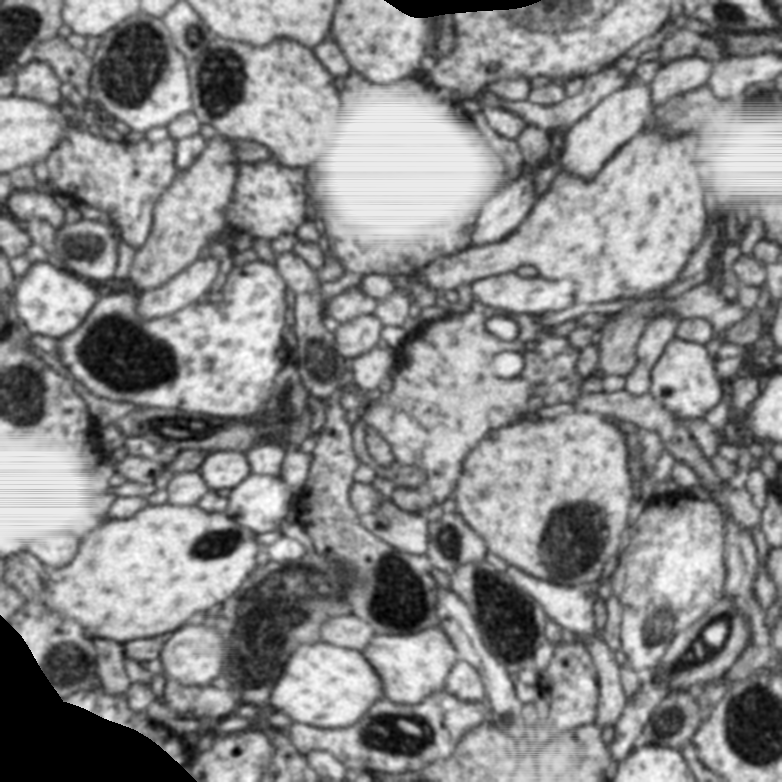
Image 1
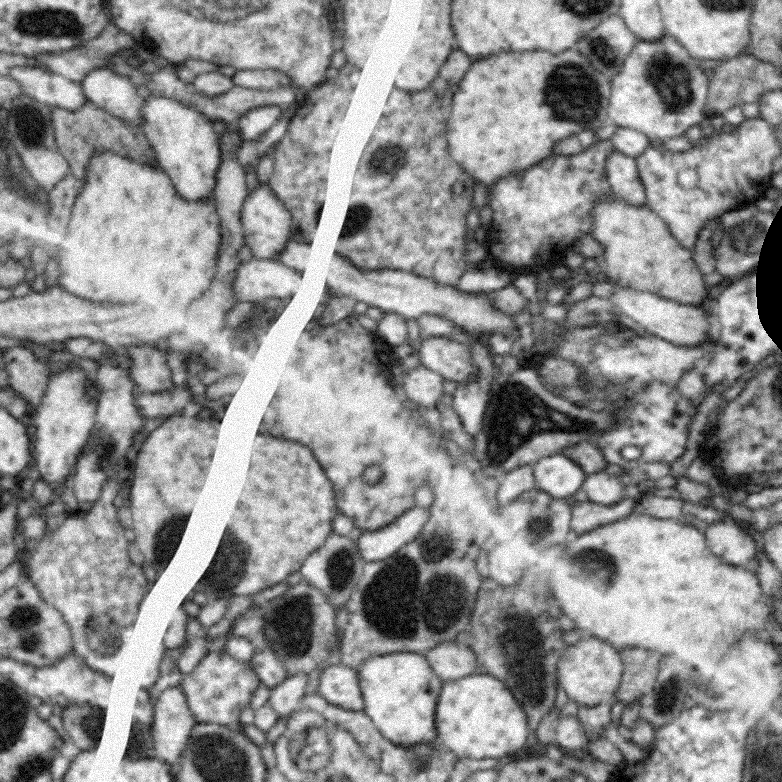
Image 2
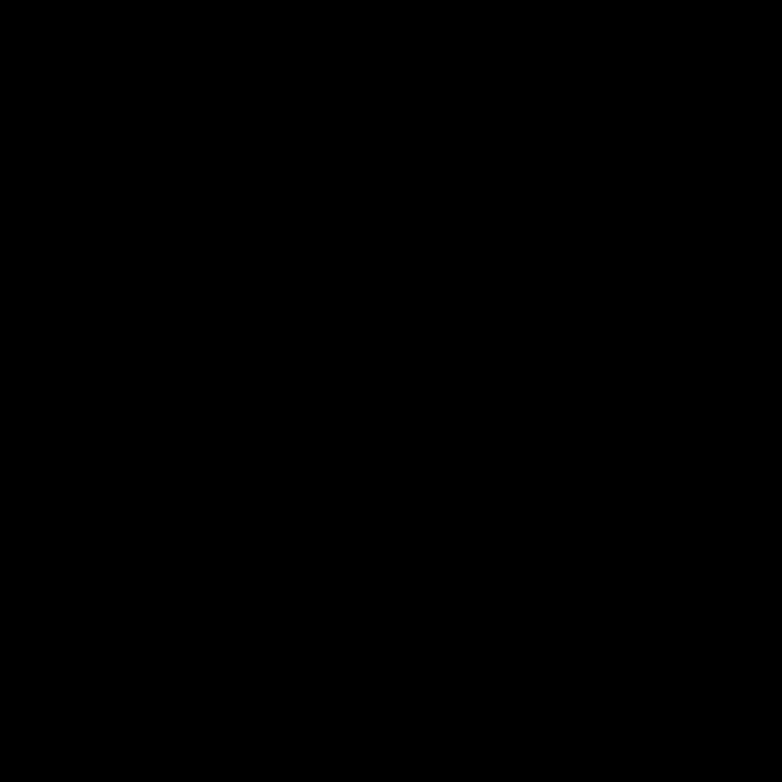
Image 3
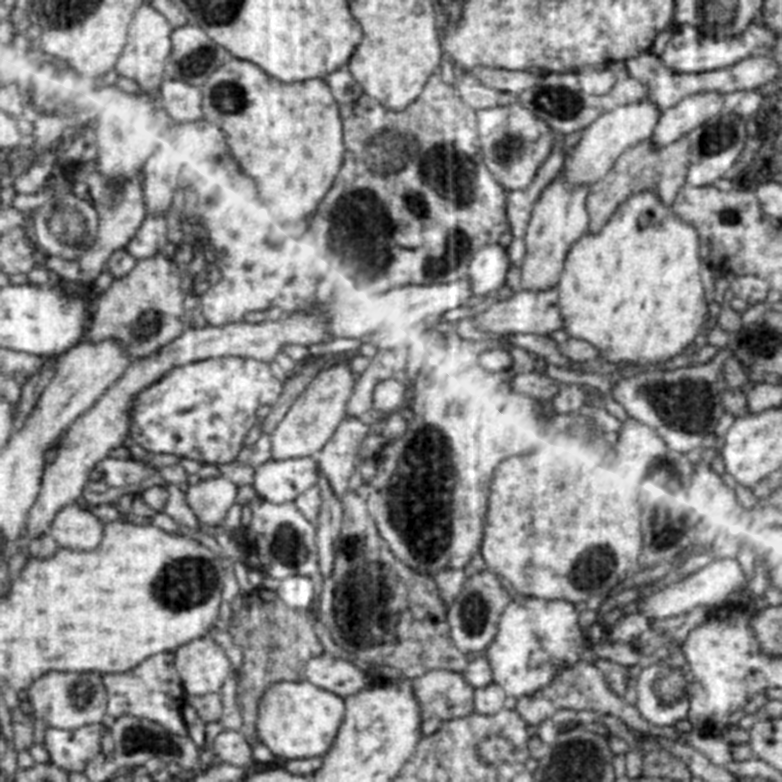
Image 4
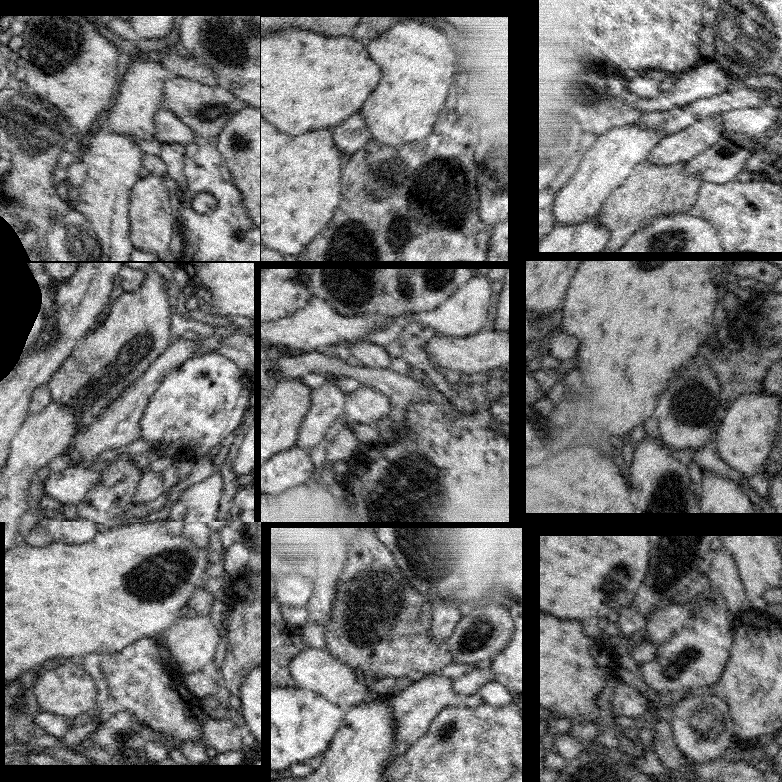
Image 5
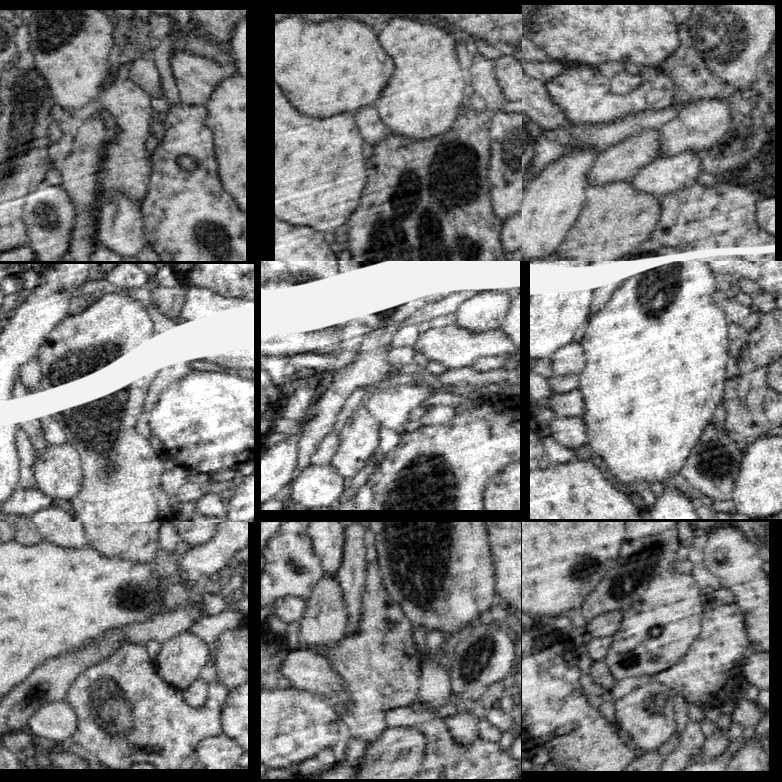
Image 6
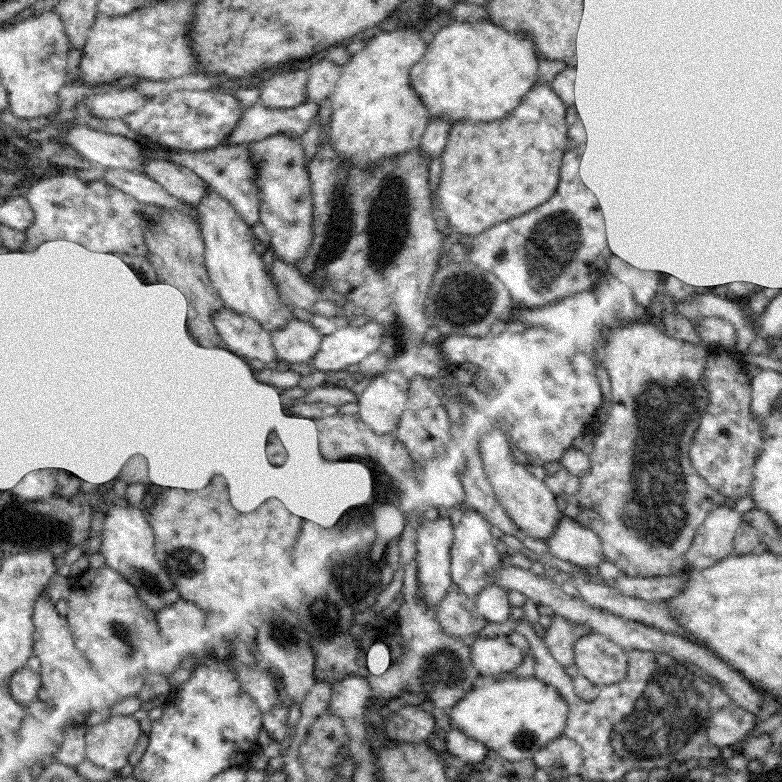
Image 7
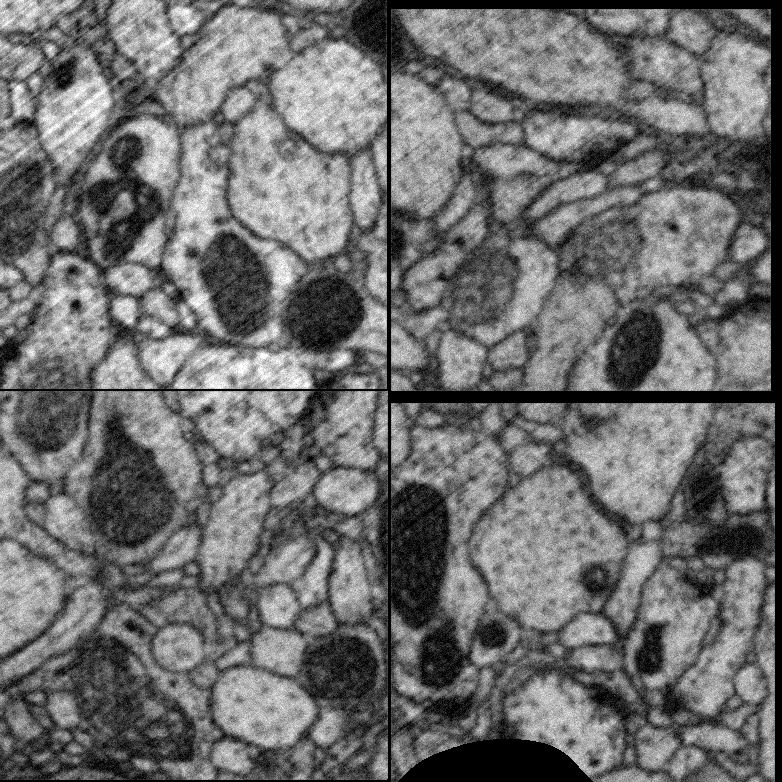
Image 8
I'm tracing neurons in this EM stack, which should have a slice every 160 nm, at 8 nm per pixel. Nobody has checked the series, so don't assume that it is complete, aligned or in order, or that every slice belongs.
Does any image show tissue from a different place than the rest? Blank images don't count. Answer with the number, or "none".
none

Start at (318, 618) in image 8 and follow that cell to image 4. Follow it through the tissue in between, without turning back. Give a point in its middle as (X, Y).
(328, 527)

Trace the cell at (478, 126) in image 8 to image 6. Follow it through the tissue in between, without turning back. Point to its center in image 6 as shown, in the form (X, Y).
(528, 95)

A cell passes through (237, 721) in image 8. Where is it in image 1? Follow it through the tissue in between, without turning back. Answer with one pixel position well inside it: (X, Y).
(329, 681)

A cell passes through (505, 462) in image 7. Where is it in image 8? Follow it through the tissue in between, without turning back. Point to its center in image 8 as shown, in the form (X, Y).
(232, 536)

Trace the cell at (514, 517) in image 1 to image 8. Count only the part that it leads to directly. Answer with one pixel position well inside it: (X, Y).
(548, 554)

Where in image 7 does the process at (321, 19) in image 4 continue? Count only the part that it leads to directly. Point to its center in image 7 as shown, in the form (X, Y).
(476, 71)

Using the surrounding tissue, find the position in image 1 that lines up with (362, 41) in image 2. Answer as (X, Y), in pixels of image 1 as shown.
(408, 58)

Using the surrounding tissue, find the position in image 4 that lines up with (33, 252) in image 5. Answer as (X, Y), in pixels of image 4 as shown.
(24, 236)

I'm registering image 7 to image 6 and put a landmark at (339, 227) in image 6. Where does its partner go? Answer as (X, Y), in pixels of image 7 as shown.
(463, 218)

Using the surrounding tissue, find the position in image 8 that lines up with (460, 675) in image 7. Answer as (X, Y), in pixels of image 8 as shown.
(322, 671)

